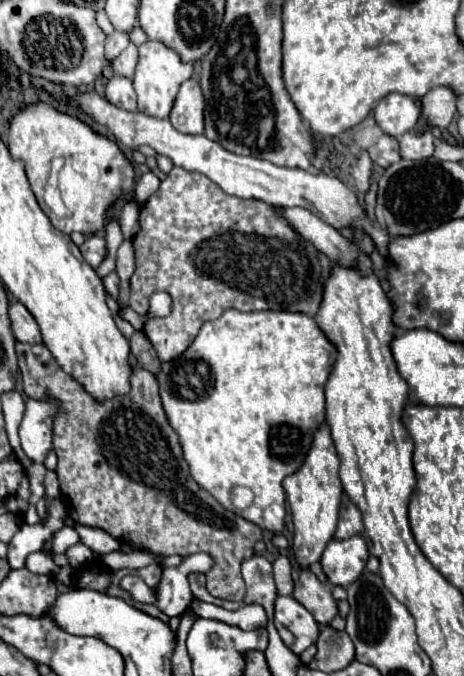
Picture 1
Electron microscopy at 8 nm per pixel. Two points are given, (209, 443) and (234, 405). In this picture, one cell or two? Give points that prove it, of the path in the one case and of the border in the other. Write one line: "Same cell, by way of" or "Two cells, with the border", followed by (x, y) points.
Same cell, by way of (207, 445), (201, 439)

